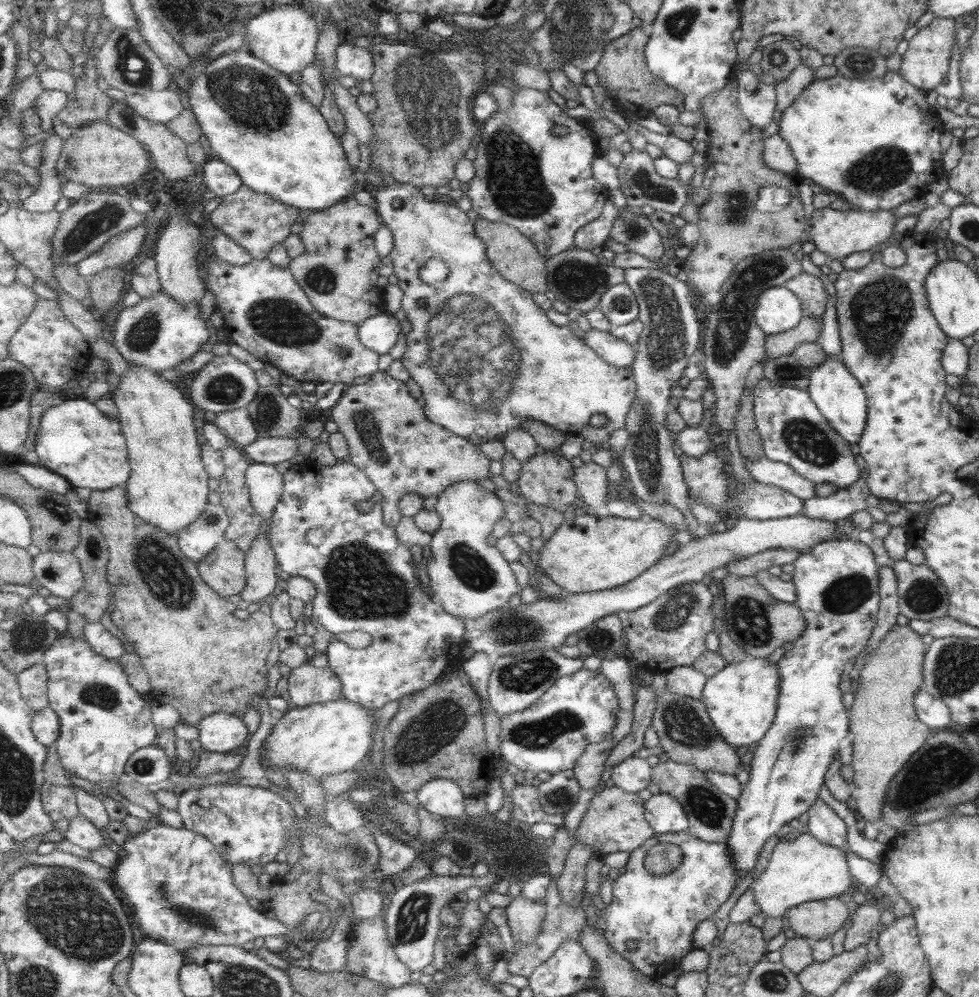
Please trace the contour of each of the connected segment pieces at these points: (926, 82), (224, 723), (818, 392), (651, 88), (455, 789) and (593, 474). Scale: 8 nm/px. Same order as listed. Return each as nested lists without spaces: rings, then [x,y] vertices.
[[[935,16],[927,26],[917,29],[917,33],[911,36],[910,40],[907,40],[907,50],[905,54],[901,55],[901,62],[897,71],[903,80],[923,92],[935,88],[943,80],[943,77],[946,76],[947,64],[956,38],[953,21],[953,18]]]
[[[226,712],[205,716],[198,729],[198,740],[203,746],[201,749],[209,752],[235,751],[249,736],[249,730],[243,719]]]
[[[827,356],[819,366],[810,369],[806,392],[831,429],[849,445],[856,444],[865,427],[867,400],[861,385],[849,374],[845,365],[837,357]]]
[[[641,27],[634,28],[631,32],[610,43],[601,63],[595,69],[601,86],[609,92],[615,102],[645,111],[654,111],[662,104],[672,104],[676,107],[683,105],[686,96],[679,92],[679,89],[668,85],[651,72],[646,58],[646,49],[649,43],[650,34],[645,34],[645,30],[642,30]]]
[[[439,778],[422,785],[417,791],[416,803],[433,813],[438,820],[441,816],[461,818],[466,814],[465,797],[460,784],[447,778]]]
[[[590,460],[575,469],[575,482],[582,499],[588,504],[585,512],[601,517],[610,514],[608,510],[609,480],[607,472],[601,465]]]

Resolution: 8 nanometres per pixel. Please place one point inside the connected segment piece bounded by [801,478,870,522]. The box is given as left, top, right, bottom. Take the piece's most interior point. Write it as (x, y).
(843, 502)

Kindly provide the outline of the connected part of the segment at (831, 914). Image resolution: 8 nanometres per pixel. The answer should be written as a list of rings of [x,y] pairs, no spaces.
[[[837,898],[810,901],[789,908],[784,914],[785,927],[807,940],[825,940],[850,918],[851,912]]]

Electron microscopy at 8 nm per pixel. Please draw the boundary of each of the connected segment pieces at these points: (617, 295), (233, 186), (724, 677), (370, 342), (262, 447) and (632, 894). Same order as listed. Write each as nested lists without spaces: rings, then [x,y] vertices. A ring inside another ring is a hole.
[[[626,283],[611,286],[598,306],[615,326],[629,324],[640,318],[640,306],[633,289]]]
[[[216,156],[203,165],[202,178],[206,188],[220,198],[235,194],[244,185],[235,168]]]
[[[748,656],[743,661],[727,664],[704,682],[701,701],[705,712],[727,744],[737,748],[763,738],[776,709],[778,674],[777,662],[771,663],[766,657]]]
[[[387,313],[372,316],[360,323],[358,327],[362,343],[380,355],[387,354],[395,346],[401,334],[399,320]]]
[[[297,436],[261,437],[251,445],[242,447],[248,459],[254,463],[277,465],[287,462],[298,452]]]
[[[690,831],[657,833],[641,848],[630,853],[629,858],[625,868],[620,872],[619,878],[612,883],[614,899],[603,911],[606,924],[604,936],[611,948],[630,960],[641,974],[655,977],[657,970],[662,971],[662,966],[681,964],[681,960],[689,952],[696,950],[693,934],[695,934],[699,922],[709,918],[721,906],[721,902],[725,902],[725,898],[731,894],[737,886],[737,882],[741,879],[737,875],[735,863],[733,863],[733,858],[730,856],[724,841],[707,842],[699,840],[699,837],[693,836]],[[659,843],[676,844],[684,852],[681,866],[663,877],[653,875],[645,869],[645,860],[649,849]],[[629,942],[635,942],[636,948],[631,950]]]

